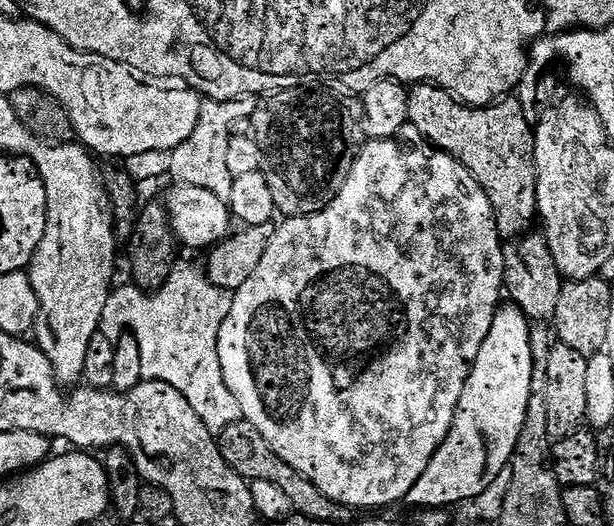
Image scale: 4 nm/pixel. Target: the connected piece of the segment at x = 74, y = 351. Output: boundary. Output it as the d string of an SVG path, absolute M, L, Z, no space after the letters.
M76 142L57 143L56 146L60 152L48 152L48 164L40 164L39 168L35 169L44 184L48 217L44 226L44 237L37 246L26 273L39 304L34 323L34 343L48 358L58 384L72 386L84 375L86 350L90 338L94 338L99 329L100 315L110 293L108 255L116 248L116 236L112 233L114 220L102 195L98 167L96 168L95 162L91 160L93 157L89 149Z

